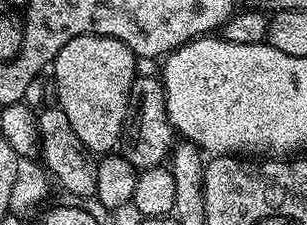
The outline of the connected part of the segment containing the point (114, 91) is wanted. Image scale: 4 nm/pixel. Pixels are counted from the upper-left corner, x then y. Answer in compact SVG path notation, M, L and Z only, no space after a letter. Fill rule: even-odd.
M77 36L56 54L52 78L58 91L57 107L68 114L76 138L92 154L110 154L119 147L127 100L136 70L136 57L124 42L107 36Z

